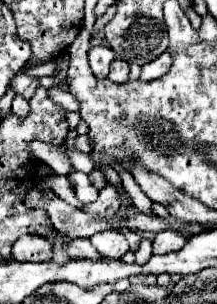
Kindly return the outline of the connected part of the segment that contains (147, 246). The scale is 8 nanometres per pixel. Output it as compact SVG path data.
M142 240L138 250L135 252L136 263L142 265L152 256L152 244L149 240Z

